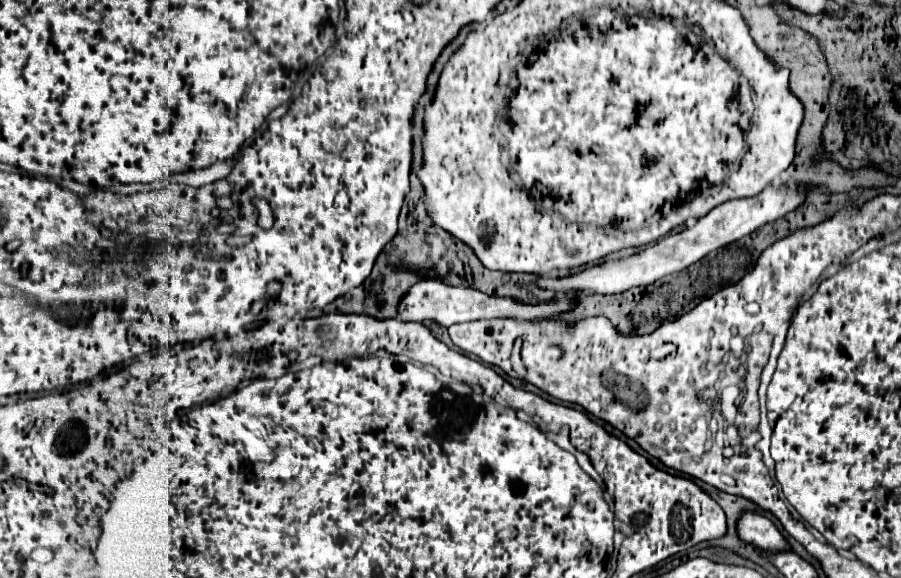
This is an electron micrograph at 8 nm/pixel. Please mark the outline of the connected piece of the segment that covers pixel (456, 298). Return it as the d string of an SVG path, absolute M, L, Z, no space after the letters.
M422 279L416 285L408 289L404 299L398 303L398 317L400 321L436 321L444 327L450 327L454 323L464 323L464 321L478 321L478 319L494 319L494 317L512 317L512 319L538 319L538 317L548 317L548 315L560 315L568 311L574 303L570 301L572 297L568 295L556 295L556 303L540 303L540 305L524 305L514 299L498 299L490 297L482 291L470 289L470 287L452 287L446 285L438 279Z

